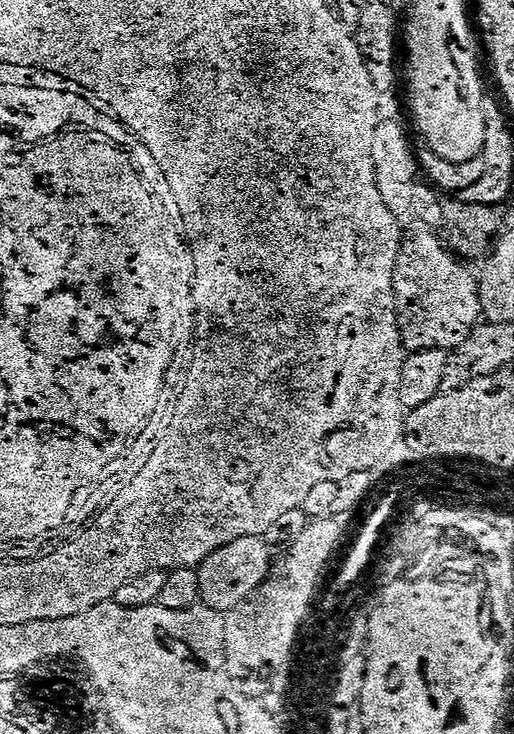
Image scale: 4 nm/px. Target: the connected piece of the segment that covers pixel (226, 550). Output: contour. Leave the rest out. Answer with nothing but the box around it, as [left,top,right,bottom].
[198,536,274,614]

